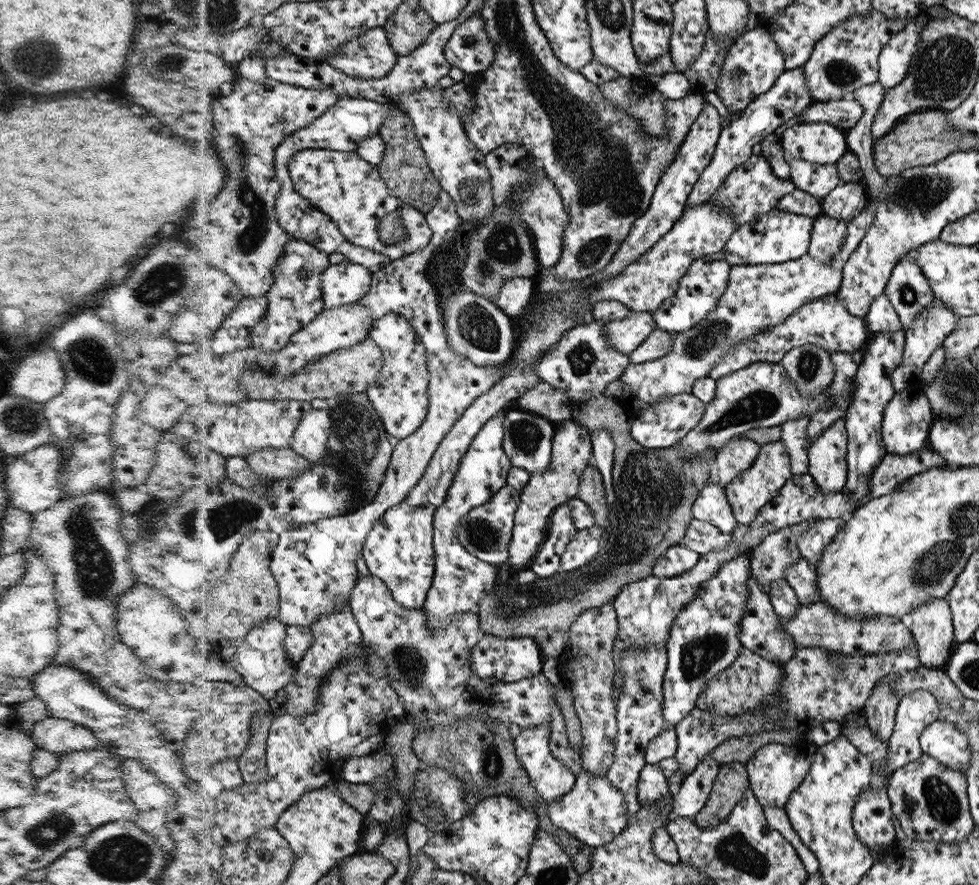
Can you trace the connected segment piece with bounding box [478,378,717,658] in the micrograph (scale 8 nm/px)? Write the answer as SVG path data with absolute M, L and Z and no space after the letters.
M619 378L611 382L604 394L590 397L581 404L575 405L572 418L586 427L590 433L595 430L606 430L614 441L614 460L612 468L612 484L614 496L617 498L609 509L609 535L602 545L597 557L586 566L573 572L556 572L550 578L538 578L535 582L521 585L517 578L511 577L511 584L498 584L481 598L478 616L480 627L486 635L499 637L531 636L541 645L543 654L556 658L569 645L569 627L584 611L600 608L620 594L621 589L630 583L636 583L653 575L657 560L670 547L680 544L686 534L690 520L693 519L693 504L699 497L709 479L708 461L715 460L716 448L709 448L702 456L685 456L681 448L672 446L663 449L646 448L631 438L632 414L627 408L614 400L622 392Z

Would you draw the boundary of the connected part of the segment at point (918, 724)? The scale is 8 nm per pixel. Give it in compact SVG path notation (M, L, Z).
M918 689L908 692L908 694L905 694L905 697L899 700L895 714L895 727L888 740L889 754L887 757L889 760L887 760L887 766L884 767L884 776L886 778L892 778L892 773L906 767L908 763L913 763L921 758L922 754L924 754L920 743L922 731L939 719L940 704L935 696L927 690Z

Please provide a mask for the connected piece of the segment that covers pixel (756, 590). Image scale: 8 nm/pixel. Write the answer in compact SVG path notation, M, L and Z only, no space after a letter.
M749 570L749 600L747 600L747 612L741 623L741 644L748 650L758 653L762 658L770 659L774 663L782 665L790 660L800 648L793 636L783 629L780 617L774 612L773 604L769 599L769 593L757 584L752 570Z

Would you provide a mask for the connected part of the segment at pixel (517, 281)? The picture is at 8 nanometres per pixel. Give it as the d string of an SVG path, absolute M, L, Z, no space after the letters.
M514 277L503 284L496 297L495 305L510 318L524 315L536 297L536 281L529 278Z

